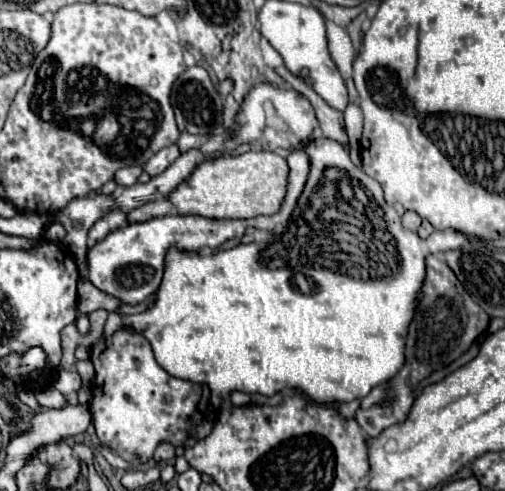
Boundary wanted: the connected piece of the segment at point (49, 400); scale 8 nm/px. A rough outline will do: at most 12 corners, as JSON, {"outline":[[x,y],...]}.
{"outline":[[54,387],[36,391],[40,405],[58,409],[66,405],[66,397]]}

